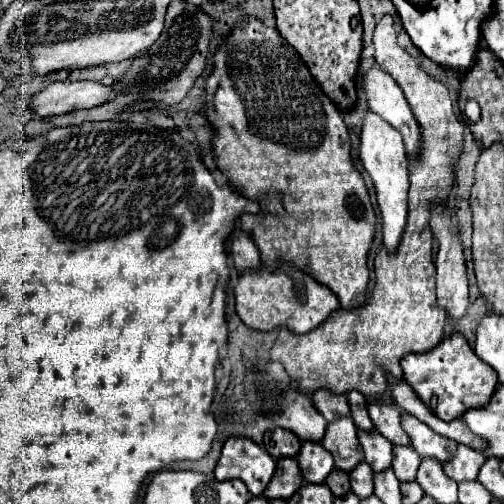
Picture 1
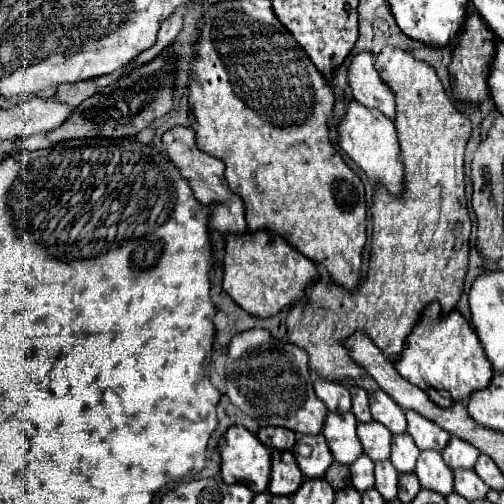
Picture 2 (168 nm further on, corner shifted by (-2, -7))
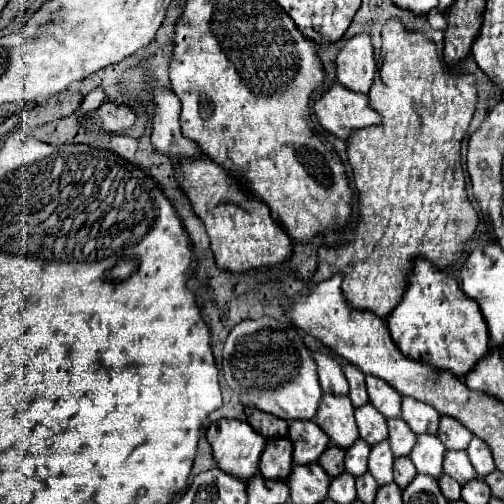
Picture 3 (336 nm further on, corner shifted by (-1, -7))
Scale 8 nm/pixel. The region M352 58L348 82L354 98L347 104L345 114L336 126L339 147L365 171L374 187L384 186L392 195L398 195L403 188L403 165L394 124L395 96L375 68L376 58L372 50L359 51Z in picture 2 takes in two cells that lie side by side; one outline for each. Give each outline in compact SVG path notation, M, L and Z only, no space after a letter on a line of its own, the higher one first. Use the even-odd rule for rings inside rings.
M372 50L359 51L352 58L348 82L356 102L381 111L389 119L395 120L395 96L375 68L376 58Z
M353 98L336 127L339 147L365 171L370 183L374 187L384 186L392 195L398 195L403 188L403 165L394 120Z

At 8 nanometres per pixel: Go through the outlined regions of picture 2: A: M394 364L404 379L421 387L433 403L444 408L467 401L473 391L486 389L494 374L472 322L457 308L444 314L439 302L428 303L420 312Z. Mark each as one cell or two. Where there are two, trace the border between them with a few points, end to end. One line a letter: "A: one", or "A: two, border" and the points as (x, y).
A: one

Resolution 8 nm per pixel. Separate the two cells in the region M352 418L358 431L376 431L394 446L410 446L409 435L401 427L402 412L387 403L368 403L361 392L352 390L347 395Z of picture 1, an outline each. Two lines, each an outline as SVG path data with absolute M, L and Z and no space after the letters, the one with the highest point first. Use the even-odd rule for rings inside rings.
M352 390L347 395L347 401L350 406L350 418L352 418L358 431L373 432L375 427L368 414L368 402L361 392Z
M378 401L369 402L368 414L378 434L394 446L410 446L409 435L401 427L402 412L399 407Z

